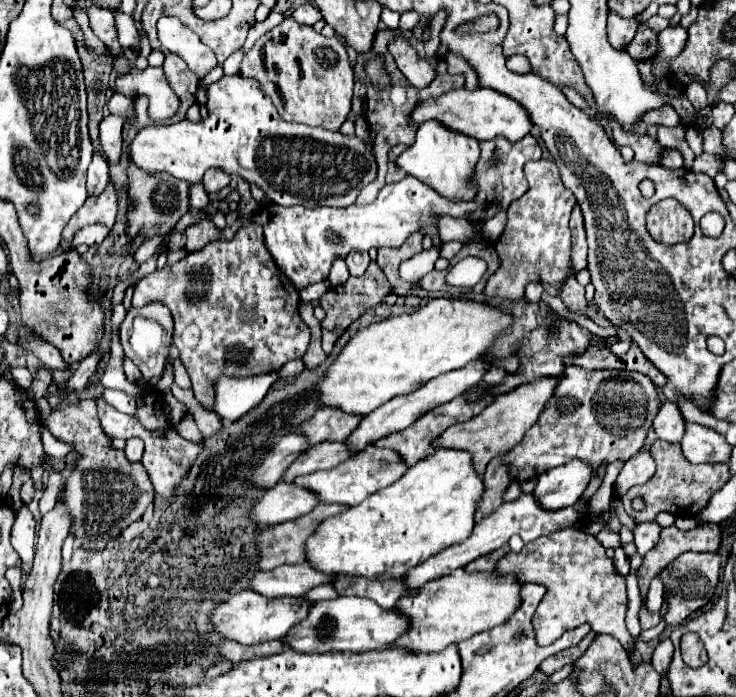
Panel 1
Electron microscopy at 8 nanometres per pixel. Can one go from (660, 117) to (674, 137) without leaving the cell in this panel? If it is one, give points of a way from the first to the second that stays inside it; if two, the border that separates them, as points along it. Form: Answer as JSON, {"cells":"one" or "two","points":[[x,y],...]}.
{"cells":"two","points":[[658,127],[673,128],[681,126],[682,124]]}

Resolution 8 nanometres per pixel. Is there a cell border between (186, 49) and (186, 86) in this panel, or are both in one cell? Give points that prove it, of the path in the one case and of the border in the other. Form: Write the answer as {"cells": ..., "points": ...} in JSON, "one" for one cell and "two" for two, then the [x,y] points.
{"cells":"two","points":[[165,51],[180,56],[188,65],[188,68],[199,78],[199,81]]}

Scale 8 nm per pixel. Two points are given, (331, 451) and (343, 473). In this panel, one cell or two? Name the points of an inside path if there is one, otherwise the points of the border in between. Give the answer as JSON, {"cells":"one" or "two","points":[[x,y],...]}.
{"cells":"two","points":[[294,483],[297,477],[335,468],[344,460],[351,458],[353,453]]}

